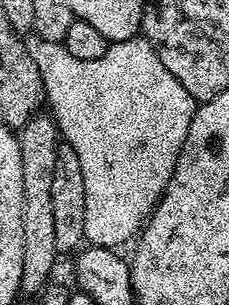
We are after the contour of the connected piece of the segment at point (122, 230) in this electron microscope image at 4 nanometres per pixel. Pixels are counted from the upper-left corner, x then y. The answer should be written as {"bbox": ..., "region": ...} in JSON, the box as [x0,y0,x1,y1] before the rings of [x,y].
{"bbox":[26,37,198,249],"region":[[[32,37],[32,40],[29,38],[26,46],[34,65],[38,65],[38,73],[45,83],[44,92],[50,96],[50,107],[52,103],[50,111],[55,116],[59,134],[62,136],[63,142],[72,146],[74,153],[78,153],[78,161],[82,165],[82,181],[86,183],[84,238],[94,247],[120,249],[127,239],[135,240],[137,238],[138,232],[145,226],[152,210],[159,204],[160,196],[168,190],[168,182],[170,177],[176,173],[176,163],[182,157],[184,142],[192,129],[192,118],[198,109],[197,100],[192,99],[190,93],[186,93],[186,89],[182,89],[178,77],[174,77],[174,73],[170,73],[170,69],[166,69],[166,65],[162,65],[162,61],[158,61],[158,53],[150,45],[150,41],[143,37],[109,43],[106,53],[102,53],[102,57],[94,57],[94,61],[82,61],[78,57],[70,57],[68,50],[61,44],[42,41],[38,37]]]}

